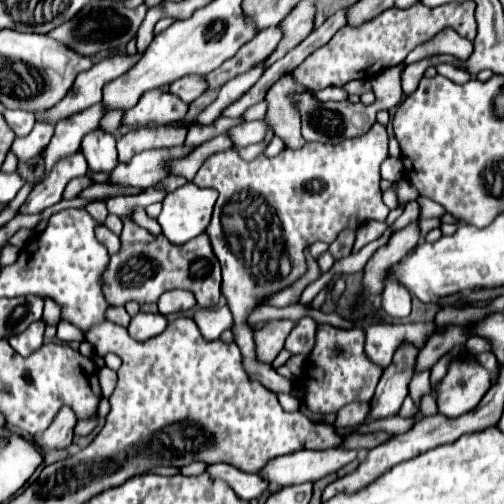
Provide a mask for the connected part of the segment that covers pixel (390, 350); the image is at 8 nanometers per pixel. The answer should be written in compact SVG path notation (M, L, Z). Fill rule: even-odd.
M375 324L375 326L369 326L365 330L365 334L367 334L367 338L365 338L365 354L373 362L381 364L383 368L387 368L391 364L391 360L393 360L395 352L399 350L399 346L403 346L403 344L417 346L415 342L393 342L391 336L389 336L391 334L391 326L393 324L389 324L389 326Z

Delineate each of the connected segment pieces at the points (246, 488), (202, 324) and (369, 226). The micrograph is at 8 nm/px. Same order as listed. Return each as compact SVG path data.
M211 464L211 466L207 466L205 472L211 476L211 480L227 482L235 490L235 494L241 500L247 500L247 502L253 500L253 498L259 498L261 492L269 488L267 482L261 480L259 476L241 472L235 466L229 466L229 464Z
M227 306L223 308L211 308L207 312L197 312L195 314L195 322L201 330L201 334L207 338L207 340L215 340L219 338L225 330L231 330L235 320L231 316L231 310Z
M371 220L371 222L367 222L367 224L361 224L359 230L357 230L357 240L355 240L353 252L357 252L359 248L363 248L365 244L377 240L377 238L385 232L385 228L387 228L385 222L375 222L375 220Z

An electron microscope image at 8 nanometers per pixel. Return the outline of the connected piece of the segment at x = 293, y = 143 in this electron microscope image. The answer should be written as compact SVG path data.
M287 74L269 88L267 98L265 98L269 102L267 120L271 128L275 128L275 134L283 138L287 148L303 148L305 144L301 136L299 108L293 100L293 96L299 92L305 92L303 86L297 80L289 78Z

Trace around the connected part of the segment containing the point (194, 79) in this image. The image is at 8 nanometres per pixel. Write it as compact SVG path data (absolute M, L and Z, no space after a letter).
M183 76L179 80L175 80L169 86L169 92L179 96L185 104L191 104L195 98L199 98L203 92L207 90L207 84L203 82L201 76Z

